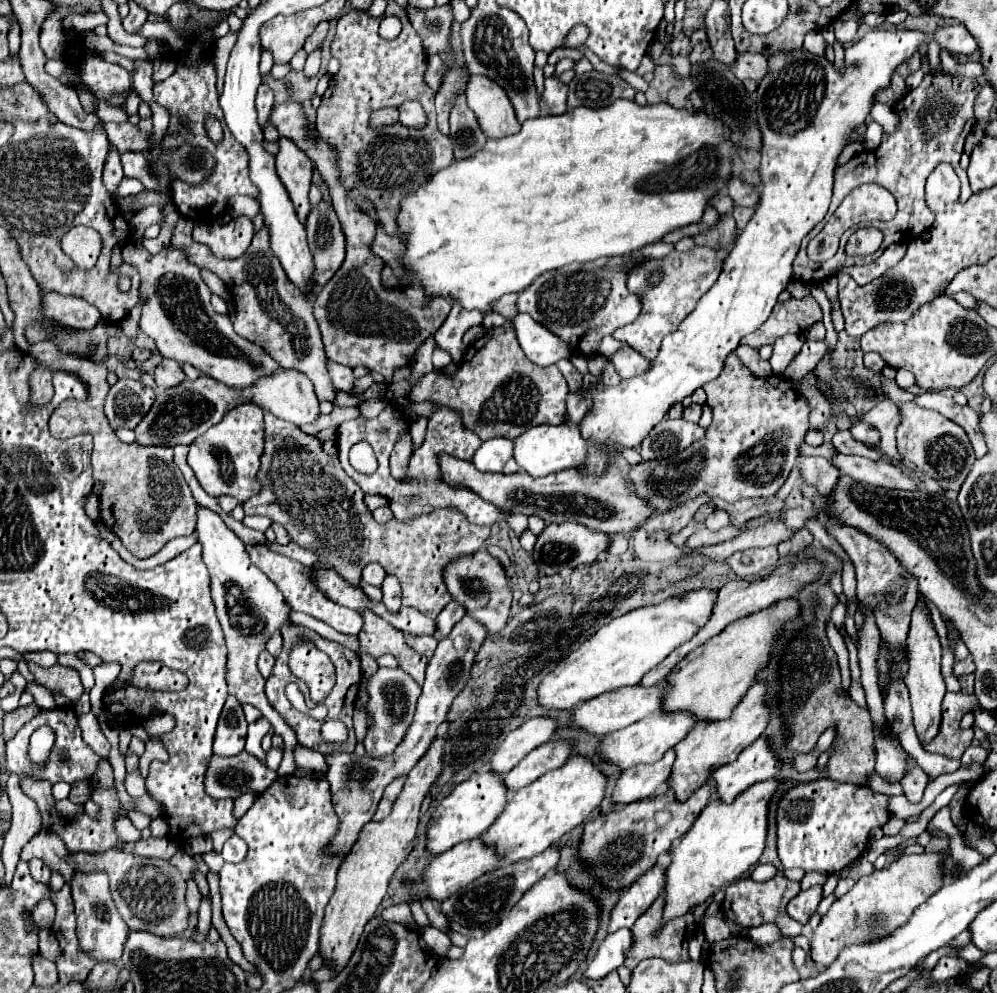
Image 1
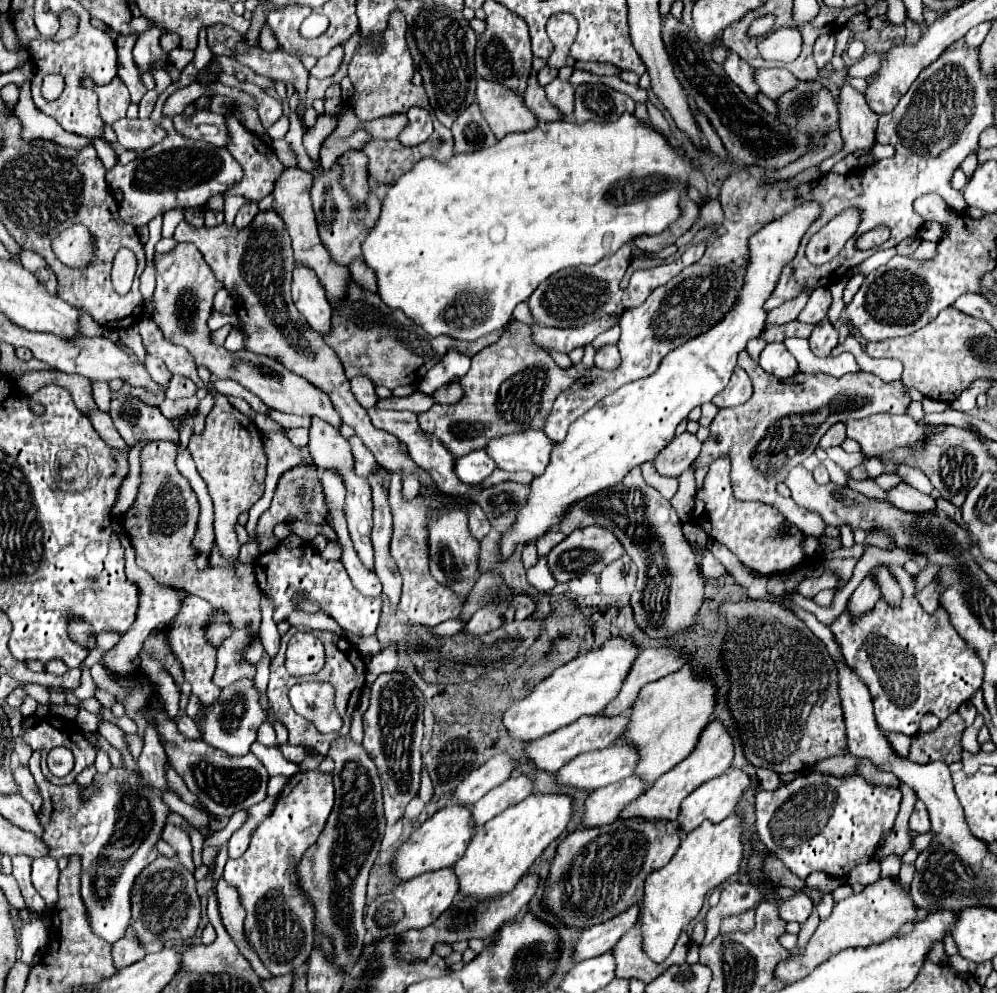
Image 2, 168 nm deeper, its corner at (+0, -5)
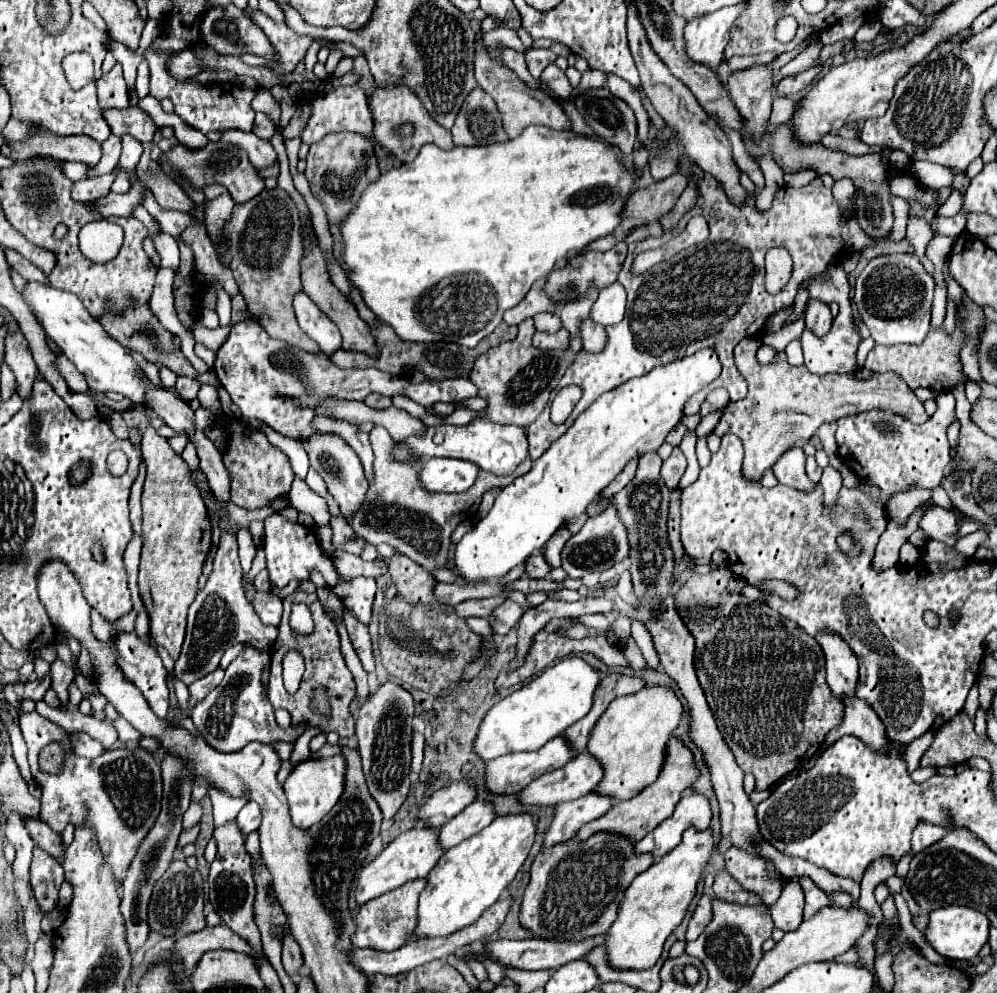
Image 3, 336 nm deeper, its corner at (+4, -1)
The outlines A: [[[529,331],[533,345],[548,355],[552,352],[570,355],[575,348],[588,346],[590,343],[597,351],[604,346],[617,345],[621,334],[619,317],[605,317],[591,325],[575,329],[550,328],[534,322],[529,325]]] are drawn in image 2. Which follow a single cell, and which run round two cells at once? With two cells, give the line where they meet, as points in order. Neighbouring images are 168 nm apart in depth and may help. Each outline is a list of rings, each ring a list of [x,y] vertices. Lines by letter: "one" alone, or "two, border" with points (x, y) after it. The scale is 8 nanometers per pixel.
A: two, border (618, 323), (614, 323), (608, 329), (602, 331), (591, 343)

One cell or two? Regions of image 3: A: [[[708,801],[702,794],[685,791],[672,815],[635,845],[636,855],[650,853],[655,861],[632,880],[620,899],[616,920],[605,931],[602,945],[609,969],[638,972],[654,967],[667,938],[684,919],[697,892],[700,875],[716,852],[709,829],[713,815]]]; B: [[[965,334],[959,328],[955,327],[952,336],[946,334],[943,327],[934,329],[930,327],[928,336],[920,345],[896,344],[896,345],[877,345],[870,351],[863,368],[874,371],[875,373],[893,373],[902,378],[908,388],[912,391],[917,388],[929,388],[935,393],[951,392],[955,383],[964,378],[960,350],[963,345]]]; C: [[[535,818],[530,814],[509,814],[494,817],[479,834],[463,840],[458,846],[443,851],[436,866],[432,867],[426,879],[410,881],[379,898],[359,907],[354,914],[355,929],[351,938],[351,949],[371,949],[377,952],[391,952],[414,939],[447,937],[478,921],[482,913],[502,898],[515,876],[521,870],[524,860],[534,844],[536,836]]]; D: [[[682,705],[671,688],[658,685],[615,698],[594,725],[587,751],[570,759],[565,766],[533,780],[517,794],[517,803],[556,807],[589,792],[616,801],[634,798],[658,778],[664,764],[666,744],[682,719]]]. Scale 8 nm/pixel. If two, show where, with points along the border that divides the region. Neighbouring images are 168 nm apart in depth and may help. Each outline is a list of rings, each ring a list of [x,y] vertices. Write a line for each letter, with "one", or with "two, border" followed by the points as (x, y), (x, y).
A: two, border (708, 829), (687, 829), (675, 846), (661, 857), (655, 859)
B: one
C: two, border (425, 879), (424, 887), (419, 893), (415, 926), (412, 929), (412, 935), (415, 938)
D: two, border (587, 750), (599, 764), (602, 771), (601, 777), (593, 791)

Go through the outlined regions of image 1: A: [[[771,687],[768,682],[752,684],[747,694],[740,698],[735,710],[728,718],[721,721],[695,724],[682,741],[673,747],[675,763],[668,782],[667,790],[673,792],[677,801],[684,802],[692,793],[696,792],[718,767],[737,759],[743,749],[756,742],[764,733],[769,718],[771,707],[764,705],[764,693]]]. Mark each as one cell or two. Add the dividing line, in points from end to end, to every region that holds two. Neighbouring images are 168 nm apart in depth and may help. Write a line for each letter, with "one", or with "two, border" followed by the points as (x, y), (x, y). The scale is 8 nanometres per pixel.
A: one

